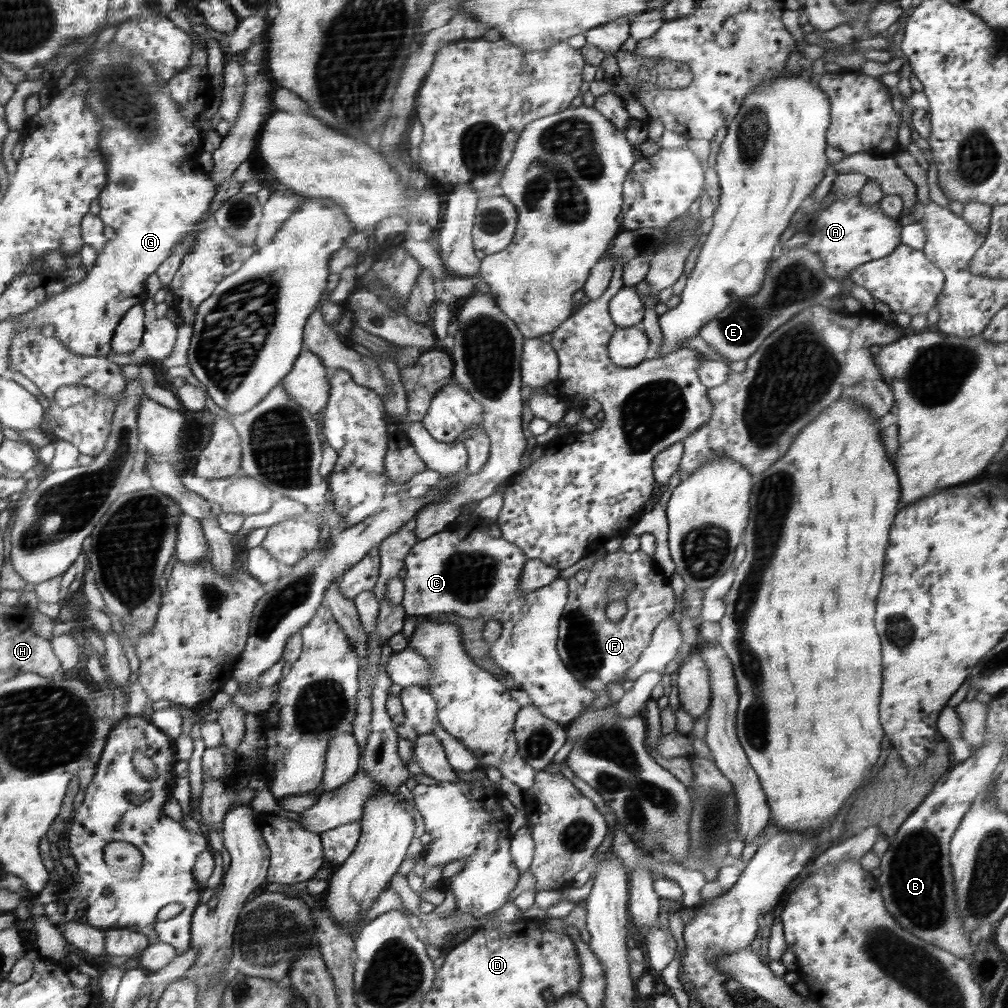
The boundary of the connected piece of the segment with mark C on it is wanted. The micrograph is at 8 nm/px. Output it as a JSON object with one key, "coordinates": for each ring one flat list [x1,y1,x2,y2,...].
{"coordinates":[[467,522,465,526,454,525,452,527,445,528,443,531,437,532,435,535,430,536,430,538,425,538,424,541,418,541,417,544,410,550,410,553,405,559,406,576,402,580,404,583,404,596,401,606,407,615,415,617,433,617,439,613,453,613,460,616,466,616,468,619,476,619,476,616,478,616,478,618,483,618,485,621,489,621,490,619,498,621,498,623,502,625,502,632,496,642,491,644,489,655,492,657,492,659,494,659,494,662,500,666,500,668,505,670,509,678,512,678,515,682,517,682,517,687,521,688,522,690,526,690,531,700,531,704,537,707,543,715,554,719,556,722,569,724,570,722,574,721,578,715,582,714,582,711,585,710,589,704,592,704,593,700,598,697,601,692,594,692,594,690,584,688,584,686,582,686,582,684,580,684,580,682,578,682,578,680,572,676,572,672,566,670,566,666,564,666,564,663,562,662,557,651,559,621,561,615,563,614,564,606,566,606,568,600,567,580,558,578,556,582,543,586,539,591,534,590,528,592,528,594,526,594,526,592,522,592,522,568,524,568,526,561,528,561,527,556,504,537,501,536,499,538,494,538,488,534,485,534,485,531,482,531,484,526,486,526,486,524,482,524,482,526,480,526,480,530,472,530,472,522]]}

